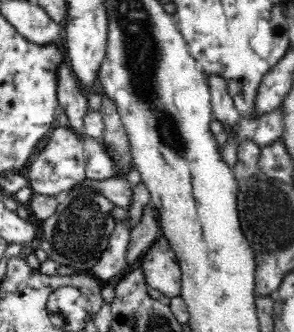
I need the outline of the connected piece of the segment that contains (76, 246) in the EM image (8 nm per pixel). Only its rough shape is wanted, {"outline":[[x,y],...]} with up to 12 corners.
{"outline":[[80,186],[41,224],[49,259],[87,273],[107,250],[117,205]]}

